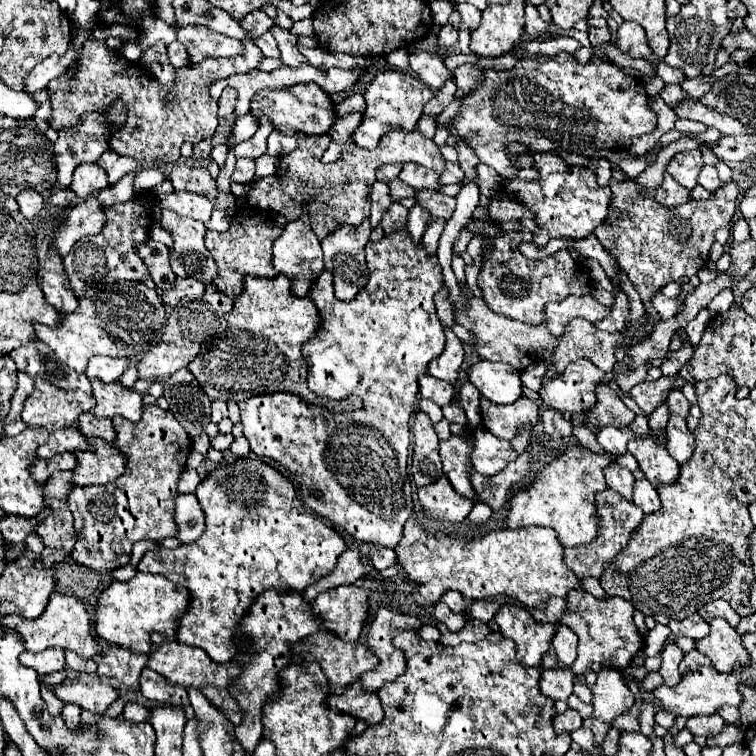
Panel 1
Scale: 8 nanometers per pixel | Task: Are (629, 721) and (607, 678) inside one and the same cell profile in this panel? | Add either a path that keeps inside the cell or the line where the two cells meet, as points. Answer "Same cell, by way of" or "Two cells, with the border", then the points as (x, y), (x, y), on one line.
Two cells, with the border (613, 727), (614, 720), (618, 716), (627, 712), (636, 701), (636, 696), (634, 695), (634, 693), (632, 693), (632, 690), (629, 688), (630, 685)

